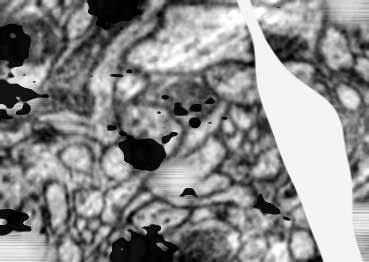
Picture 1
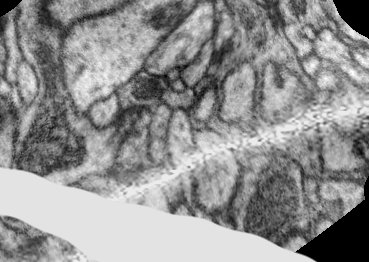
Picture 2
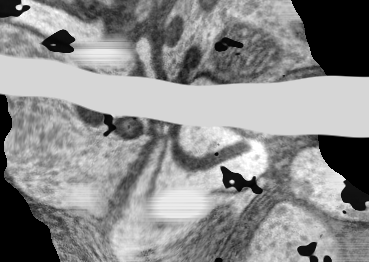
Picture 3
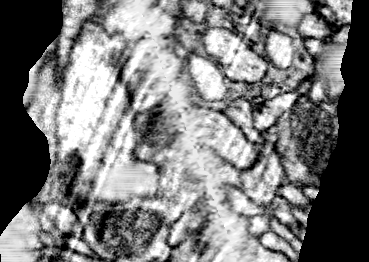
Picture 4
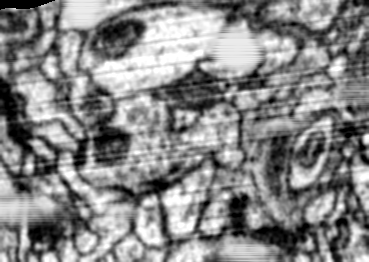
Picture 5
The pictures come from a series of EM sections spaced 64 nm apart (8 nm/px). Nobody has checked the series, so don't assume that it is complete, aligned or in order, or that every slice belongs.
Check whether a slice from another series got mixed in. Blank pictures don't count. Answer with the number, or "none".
3

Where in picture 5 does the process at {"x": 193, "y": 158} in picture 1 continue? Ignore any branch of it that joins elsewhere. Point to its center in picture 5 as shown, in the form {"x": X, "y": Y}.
{"x": 182, "y": 203}

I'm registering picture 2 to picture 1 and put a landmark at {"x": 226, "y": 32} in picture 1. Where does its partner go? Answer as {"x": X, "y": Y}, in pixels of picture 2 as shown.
{"x": 130, "y": 30}

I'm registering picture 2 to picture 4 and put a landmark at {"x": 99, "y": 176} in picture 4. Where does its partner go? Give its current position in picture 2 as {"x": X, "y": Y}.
{"x": 79, "y": 86}

